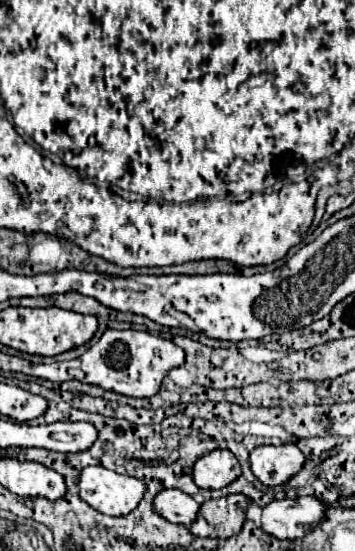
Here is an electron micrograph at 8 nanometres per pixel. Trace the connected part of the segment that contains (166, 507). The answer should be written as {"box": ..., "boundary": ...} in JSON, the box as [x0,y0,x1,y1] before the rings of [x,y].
{"box":[153,489,201,527],"boundary":[[[165,489],[165,491],[161,491],[155,497],[153,505],[155,505],[155,511],[161,517],[165,517],[167,521],[181,523],[181,525],[187,525],[187,527],[191,523],[195,523],[199,507],[201,507],[191,495],[179,491],[179,489]]]}

